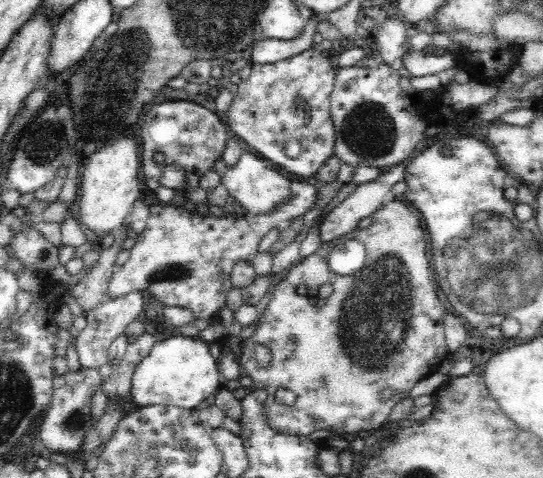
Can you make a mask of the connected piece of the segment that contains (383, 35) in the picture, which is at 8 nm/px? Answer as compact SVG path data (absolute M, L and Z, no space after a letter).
M387 16L382 24L375 27L375 45L379 56L386 65L391 65L397 58L402 58L405 52L405 42L409 41L411 27L407 22Z

